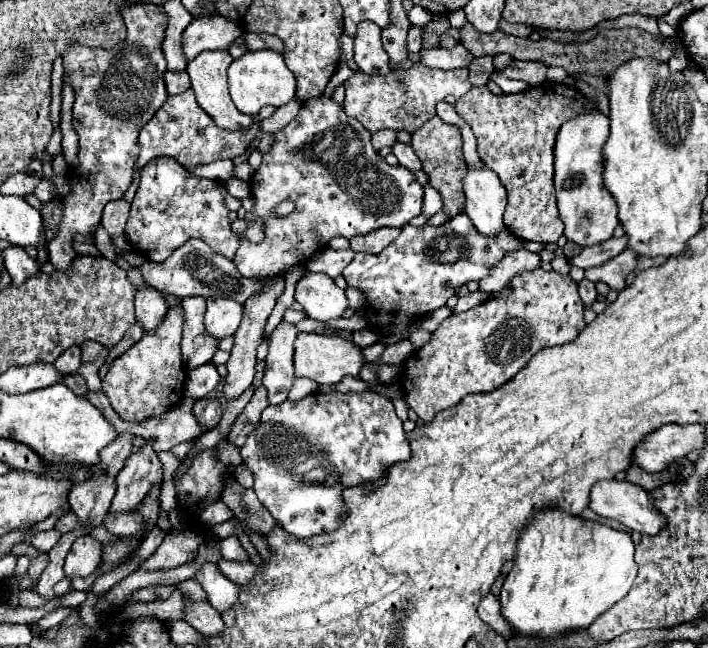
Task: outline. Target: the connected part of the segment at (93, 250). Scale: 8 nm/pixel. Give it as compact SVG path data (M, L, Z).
M73 242L73 248L79 255L86 255L86 256L92 256L92 257L101 257L102 254L98 249L95 247L93 243L80 243L80 242Z

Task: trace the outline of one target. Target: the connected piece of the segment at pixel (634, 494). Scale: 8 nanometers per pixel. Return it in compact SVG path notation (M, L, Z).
M619 480L597 482L591 488L591 510L595 514L599 514L601 518L617 520L623 526L627 526L629 530L635 530L635 532L641 532L641 534L651 534L651 536L657 534L665 524L665 518L653 508L653 502L649 500L649 496L643 488L639 488L637 484L619 482Z

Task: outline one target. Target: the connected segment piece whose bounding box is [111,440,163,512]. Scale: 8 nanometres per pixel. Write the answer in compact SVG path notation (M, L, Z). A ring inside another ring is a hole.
M145 440L145 446L139 448L139 452L133 452L125 460L125 468L117 474L117 494L111 512L133 512L147 496L149 488L161 480L163 468L153 450L153 440Z

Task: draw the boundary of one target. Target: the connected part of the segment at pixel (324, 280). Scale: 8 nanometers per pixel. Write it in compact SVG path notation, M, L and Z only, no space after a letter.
M307 272L297 284L295 300L303 306L309 318L321 322L341 318L347 310L345 292L327 274Z

